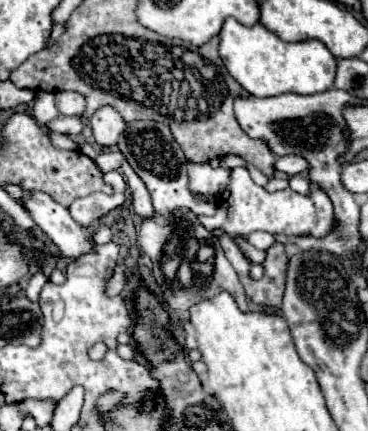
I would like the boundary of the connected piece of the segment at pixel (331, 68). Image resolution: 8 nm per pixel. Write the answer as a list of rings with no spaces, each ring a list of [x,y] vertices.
[[[228,18],[220,32],[220,56],[230,76],[252,96],[266,98],[286,92],[316,94],[326,92],[334,84],[336,58],[320,40],[284,42],[262,24],[242,26],[238,20]]]

